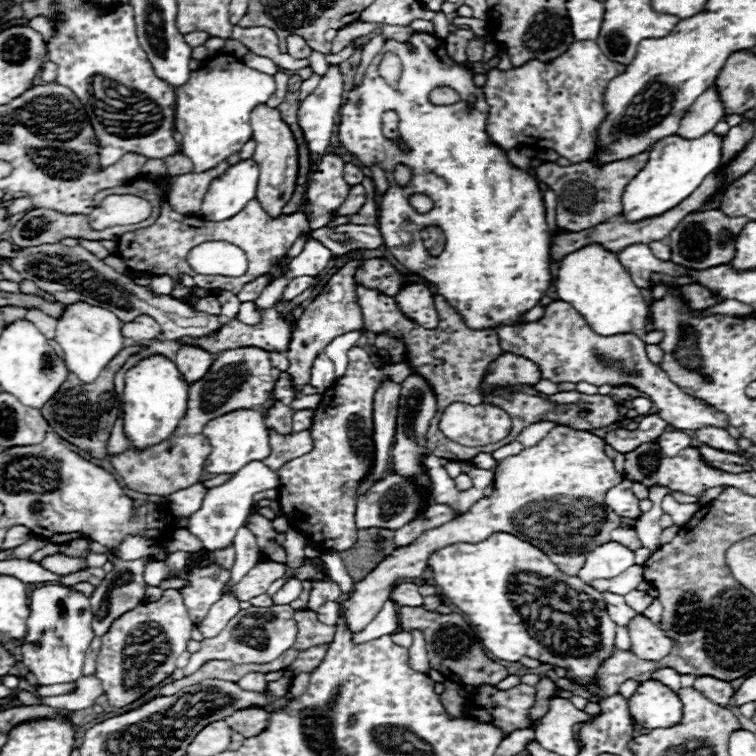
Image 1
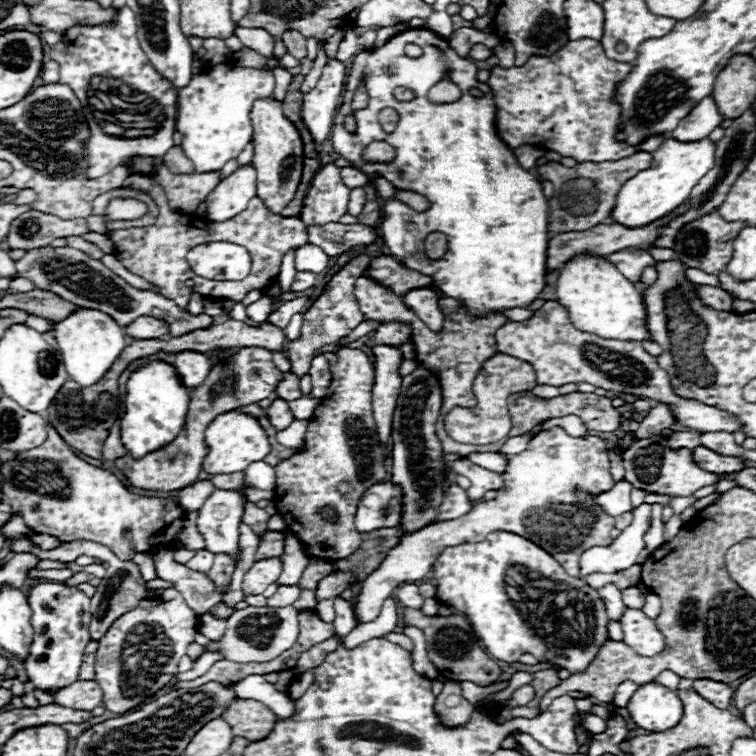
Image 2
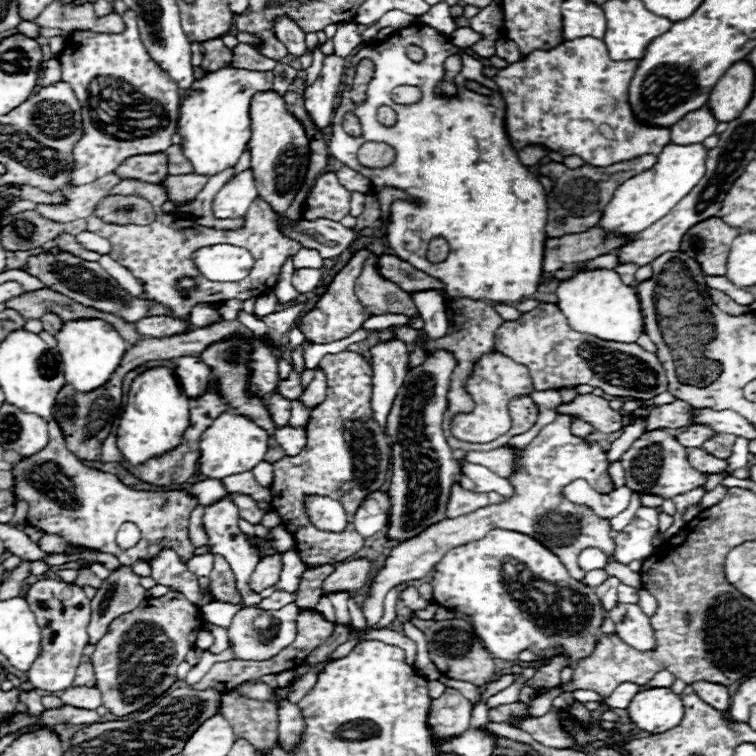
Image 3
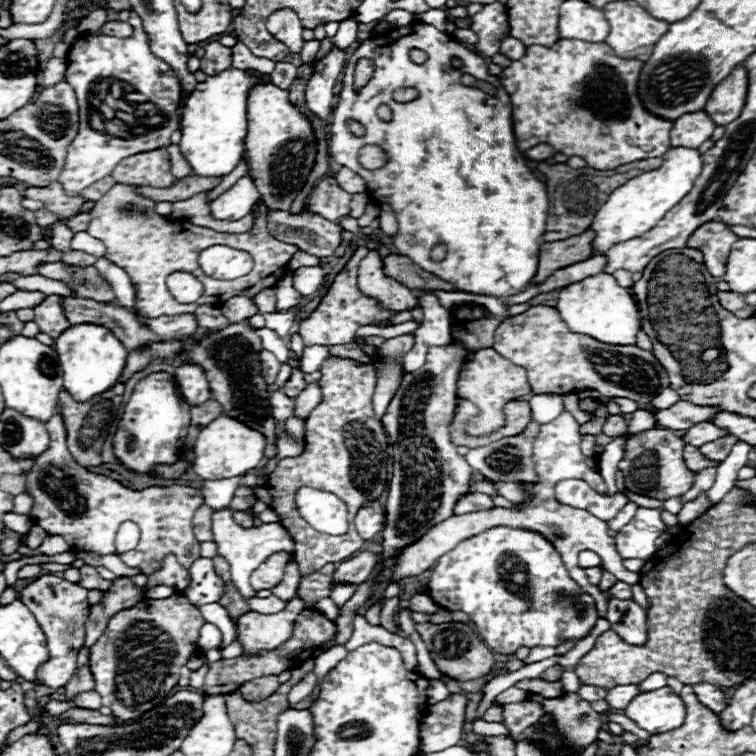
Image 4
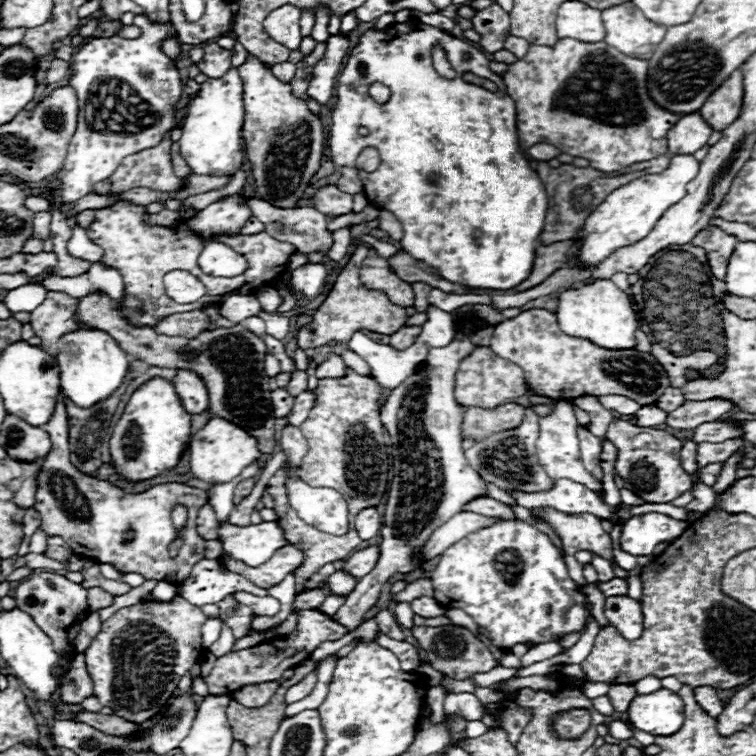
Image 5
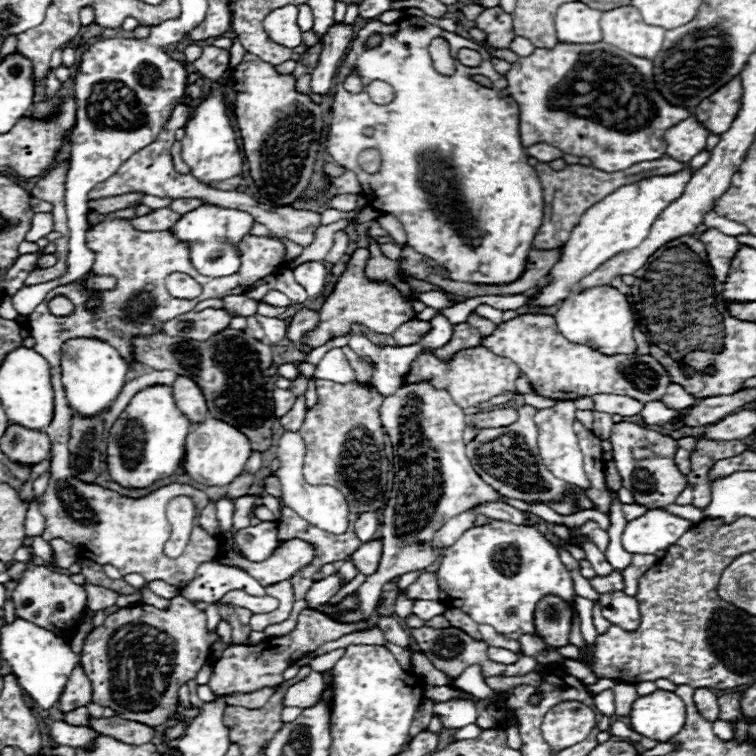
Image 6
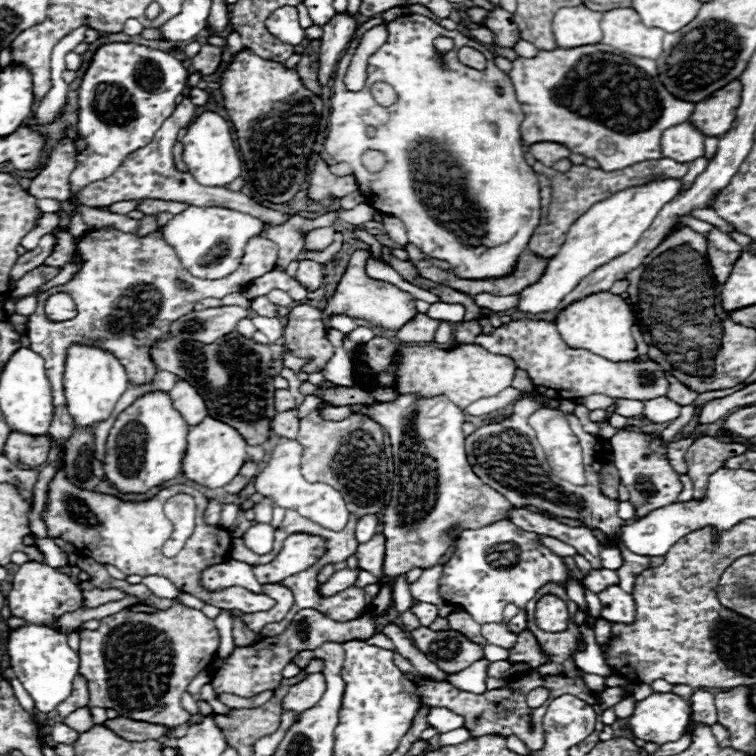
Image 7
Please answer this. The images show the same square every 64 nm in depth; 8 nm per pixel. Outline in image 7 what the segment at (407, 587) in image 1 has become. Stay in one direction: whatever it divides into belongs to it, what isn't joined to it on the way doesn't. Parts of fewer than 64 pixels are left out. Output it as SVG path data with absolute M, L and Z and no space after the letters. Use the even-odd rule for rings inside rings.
M420 602L420 604L412 606L410 610L418 616L420 624L422 624L422 626L426 626L426 628L428 628L428 626L436 620L436 616L438 616L438 608L436 608L434 604L426 604L426 602Z

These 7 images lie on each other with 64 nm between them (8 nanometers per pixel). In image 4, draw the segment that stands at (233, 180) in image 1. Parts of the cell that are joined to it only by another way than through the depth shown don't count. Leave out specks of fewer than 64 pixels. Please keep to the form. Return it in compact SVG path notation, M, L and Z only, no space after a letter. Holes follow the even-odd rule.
M244 176L210 204L210 214L214 220L240 220L252 212L252 206L258 198L260 194L254 188L254 182Z

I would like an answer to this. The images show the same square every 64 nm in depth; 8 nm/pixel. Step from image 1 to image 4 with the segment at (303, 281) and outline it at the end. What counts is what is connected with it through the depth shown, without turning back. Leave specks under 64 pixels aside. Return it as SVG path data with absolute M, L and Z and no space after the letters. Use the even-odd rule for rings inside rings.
M302 266L292 272L292 282L302 296L310 296L320 290L324 282L324 270L322 266Z

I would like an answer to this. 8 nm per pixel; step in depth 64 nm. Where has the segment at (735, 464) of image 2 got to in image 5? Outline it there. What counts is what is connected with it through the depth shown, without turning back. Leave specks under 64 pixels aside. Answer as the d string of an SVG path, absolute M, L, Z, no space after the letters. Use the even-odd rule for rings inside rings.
M684 440L682 442L680 464L684 466L686 474L694 474L696 472L696 444L692 440Z

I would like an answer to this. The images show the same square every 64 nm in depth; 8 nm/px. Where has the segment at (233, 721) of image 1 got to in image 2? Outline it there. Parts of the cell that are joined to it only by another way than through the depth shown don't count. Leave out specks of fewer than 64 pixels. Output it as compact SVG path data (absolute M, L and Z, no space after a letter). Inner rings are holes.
M234 698L232 704L224 710L222 718L232 726L234 736L242 736L250 742L266 740L278 722L276 714L262 702L242 698Z

